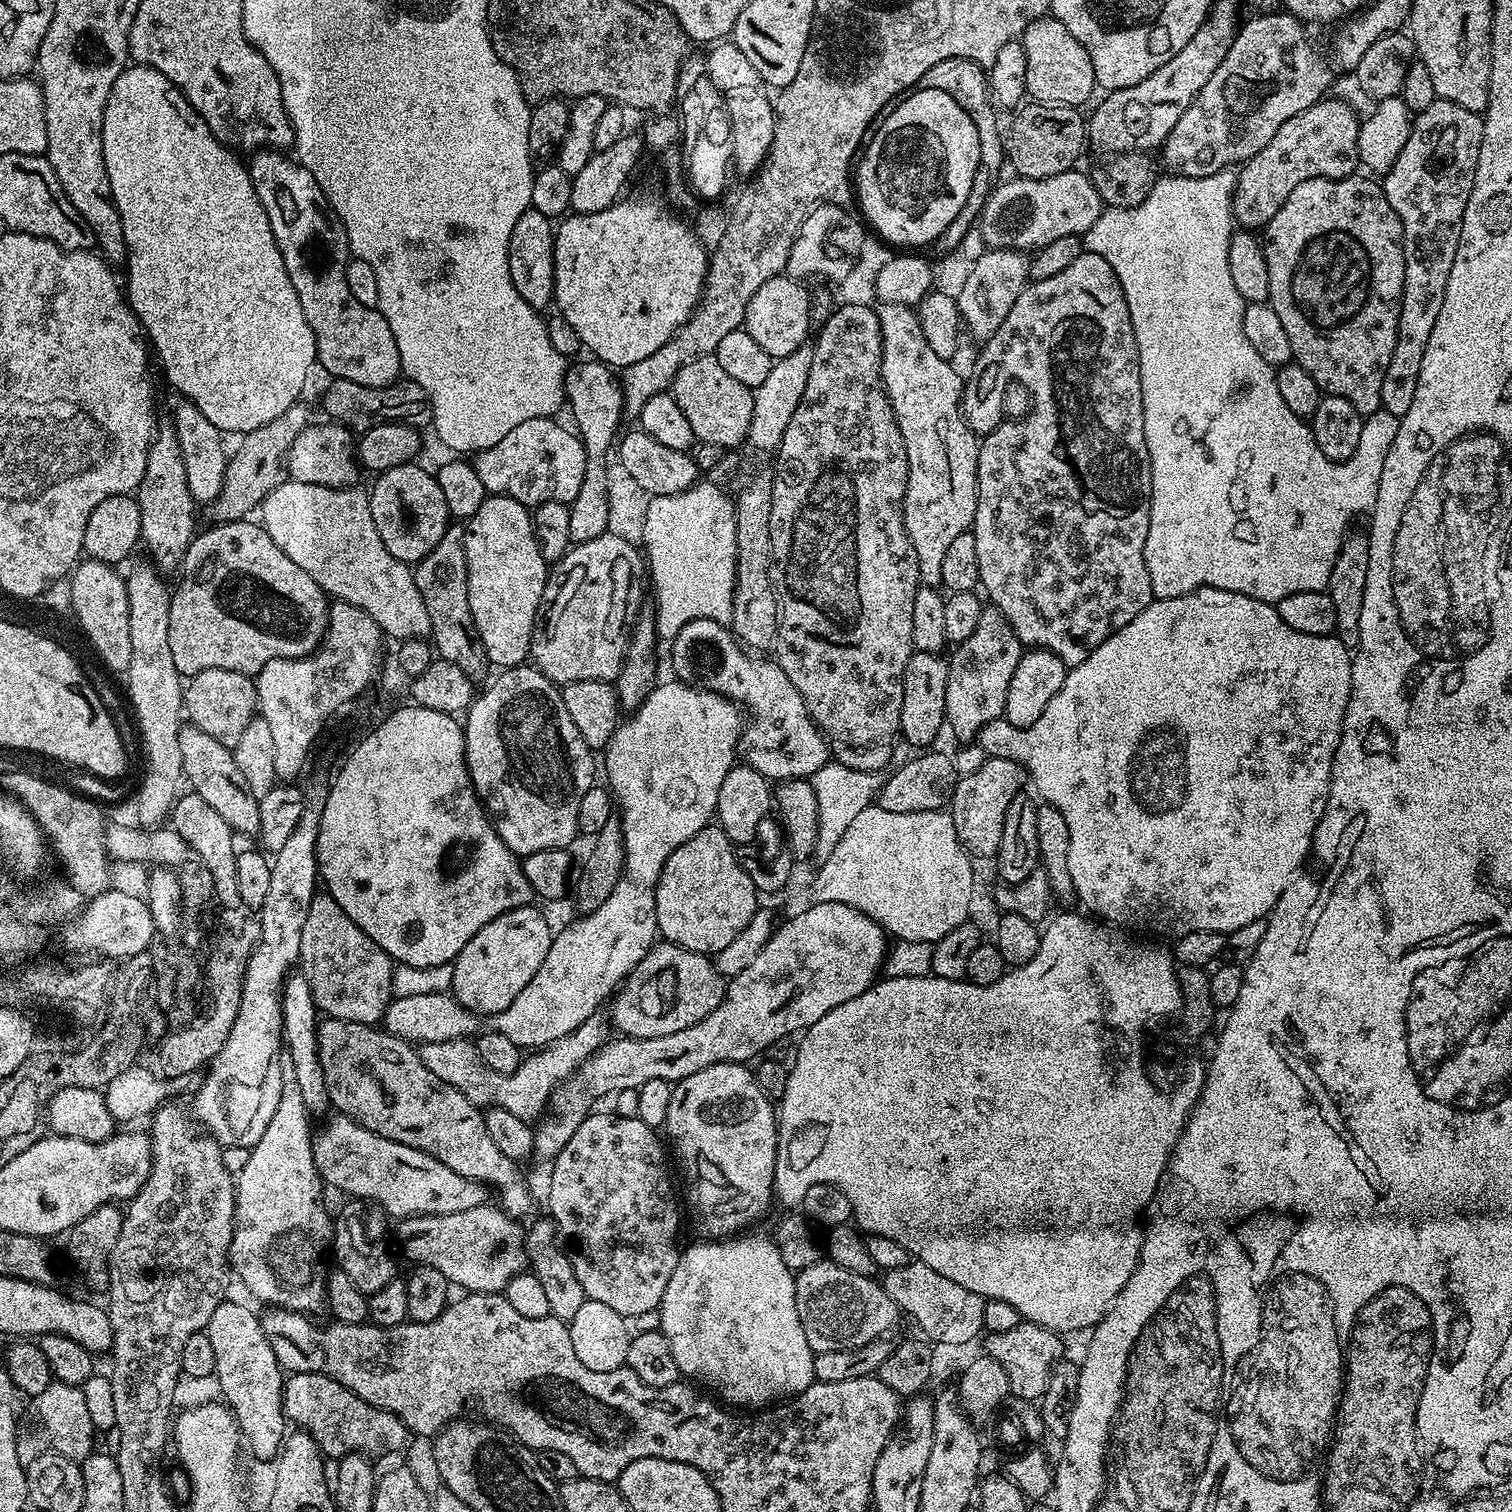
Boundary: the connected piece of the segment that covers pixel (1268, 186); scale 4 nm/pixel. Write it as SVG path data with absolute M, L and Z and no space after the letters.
M1325 98L1302 110L1302 114L1294 114L1282 126L1278 126L1278 131L1274 133L1274 138L1254 154L1254 158L1244 161L1242 167L1236 172L1236 188L1232 191L1232 214L1235 223L1244 230L1260 230L1264 225L1282 210L1282 202L1290 198L1294 186L1298 182L1306 182L1310 178L1325 176L1327 180L1343 180L1345 176L1353 175L1360 164L1358 152L1358 136L1361 124L1361 117L1356 117L1356 112L1344 100L1331 100Z

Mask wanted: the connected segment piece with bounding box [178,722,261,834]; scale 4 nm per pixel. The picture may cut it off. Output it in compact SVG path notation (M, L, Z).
M188 722L178 734L178 751L182 754L182 776L187 787L202 797L209 806L214 806L215 812L221 818L226 818L233 833L259 833L260 802L254 798L254 794L250 794L250 786L246 786L242 773L238 771L238 762L234 762L232 749Z

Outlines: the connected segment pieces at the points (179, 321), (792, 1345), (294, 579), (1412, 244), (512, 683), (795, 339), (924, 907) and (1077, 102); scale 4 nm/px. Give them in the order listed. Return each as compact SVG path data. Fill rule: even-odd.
M138 63L125 68L118 82L114 82L110 90L102 122L102 150L114 206L120 215L122 234L126 238L126 299L132 312L140 320L143 335L154 353L155 363L156 360L160 363L169 386L177 388L183 399L198 406L202 415L209 422L214 422L214 426L222 434L243 434L250 430L258 430L258 426L266 426L266 422L278 418L278 414L286 414L286 410L290 410L290 406L301 399L300 391L308 380L308 371L311 370L312 364L314 368L317 363L316 343L310 330L310 322L306 322L306 314L302 314L298 290L294 290L294 282L290 282L286 274L286 262L282 262L274 230L270 230L270 218L266 218L266 210L262 202L258 202L258 194L254 190L247 163L243 159L240 161L241 157L233 149L214 138L210 126L206 126L206 122L196 113L194 106L190 106L188 99L178 91L174 82L170 82L170 78L166 78L166 74Z
M752 1234L704 1238L699 1241L701 1244L685 1247L678 1266L674 1266L674 1274L670 1274L670 1282L666 1282L666 1294L662 1294L658 1311L660 1331L670 1342L670 1354L678 1362L681 1377L697 1385L705 1384L700 1385L705 1389L713 1388L725 1405L737 1404L740 1410L764 1410L800 1395L814 1383L814 1353L798 1318L793 1273L774 1258L771 1239L759 1240L748 1235Z
M245 518L213 523L211 525L213 528L208 528L205 532L203 529L193 536L192 545L188 547L188 553L184 555L182 561L184 577L181 578L180 585L174 588L170 602L170 654L174 654L174 666L180 671L181 677L191 678L202 670L214 670L215 668L234 670L255 677L256 673L262 670L262 666L266 666L266 662L274 662L274 658L297 660L303 656L311 656L320 647L324 633L328 631L329 597L318 586L318 582L314 582L314 578L310 578L310 574L306 574L306 570L302 570L298 562L291 560L282 550L282 546L274 542L274 538L270 538L265 528L259 523L251 524L250 521L251 519Z
M1437 98L1426 110L1415 113L1412 129L1402 152L1382 176L1386 202L1394 206L1394 214L1402 222L1404 235L1404 293L1400 299L1398 318L1398 342L1394 342L1394 354L1386 375L1382 378L1382 402L1380 407L1390 414L1401 417L1414 402L1414 390L1418 390L1418 374L1422 374L1422 354L1426 354L1426 342L1434 331L1438 310L1442 310L1442 298L1446 294L1446 282L1450 282L1450 266L1454 266L1454 254L1458 254L1458 242L1462 234L1462 218L1470 190L1474 186L1474 174L1478 166L1478 154L1482 146L1484 122L1479 112L1462 110L1454 102Z
M521 666L519 668L506 668L499 673L500 677L485 690L484 693L477 695L472 703L466 709L466 715L462 720L464 729L464 761L468 767L468 773L472 779L472 788L480 798L481 804L484 805L484 811L488 813L493 828L506 842L506 846L511 852L523 858L534 854L538 850L554 850L555 848L568 848L572 839L577 839L578 833L578 806L582 803L582 798L586 790L594 787L592 780L592 756L593 749L586 746L582 734L578 734L578 726L570 719L570 714L566 710L566 702L562 702L560 688L553 684L551 680L544 677L535 666Z
M787 274L770 278L770 282L762 282L750 298L746 306L743 329L774 358L794 354L804 344L809 343L808 331L814 328L812 319L812 296L803 288L805 286L799 279L793 279Z
M873 806L862 810L862 814L846 826L846 834L842 834L842 838L838 838L838 846L830 850L830 858L819 865L820 869L812 880L811 899L817 904L842 902L846 906L854 906L854 910L862 910L862 914L874 918L874 922L878 922L885 933L896 940L935 944L950 934L954 926L969 919L972 864L973 857L962 847L954 830L951 811L894 814Z
M1049 14L1040 16L1030 26L1026 26L1022 37L1026 50L1026 93L1037 104L1064 104L1068 108L1084 106L1092 96L1092 91L1097 91L1098 85L1094 74L1094 62L1090 62L1090 54L1086 54L1086 46L1062 26L1056 17Z

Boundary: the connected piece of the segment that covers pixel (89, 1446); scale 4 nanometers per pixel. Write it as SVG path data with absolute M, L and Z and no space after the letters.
M54 1380L44 1392L33 1397L32 1408L35 1408L40 1426L34 1432L23 1431L17 1440L18 1460L27 1466L43 1453L54 1451L81 1464L93 1453L96 1431L90 1420L86 1400L81 1387Z

